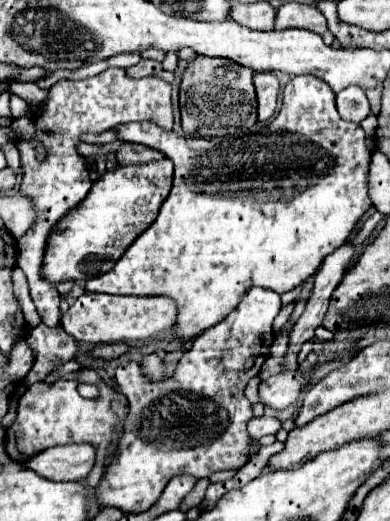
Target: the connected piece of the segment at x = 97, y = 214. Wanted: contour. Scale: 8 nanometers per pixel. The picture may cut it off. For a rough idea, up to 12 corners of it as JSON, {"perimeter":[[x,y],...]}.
{"perimeter":[[172,160],[120,166],[54,228],[46,280],[106,274],[156,220]]}

